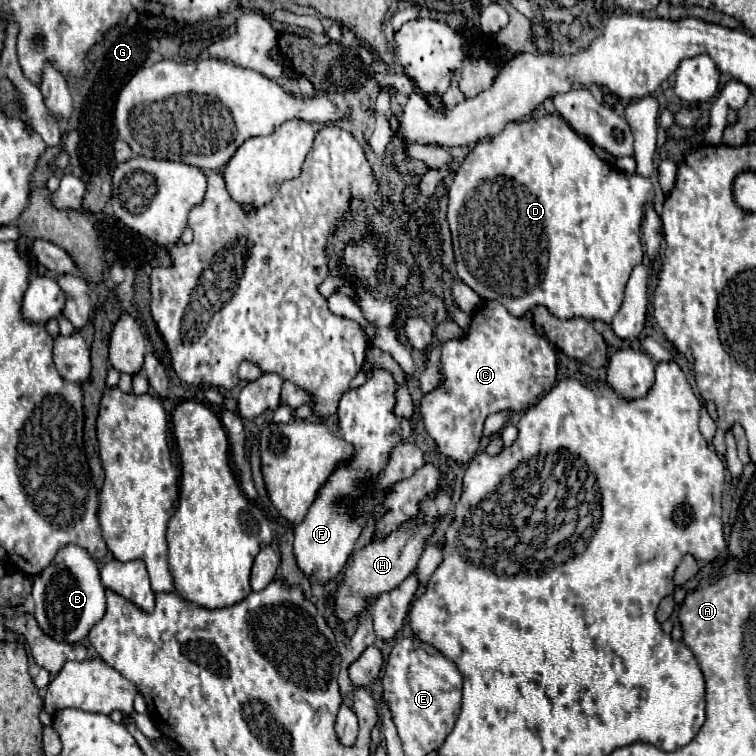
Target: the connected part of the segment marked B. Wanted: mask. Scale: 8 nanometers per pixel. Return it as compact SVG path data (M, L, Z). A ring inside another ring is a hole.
M74 544L64 546L52 564L34 576L32 598L36 602L36 622L44 634L58 642L76 644L88 636L90 628L104 618L106 598L100 572L90 554Z

